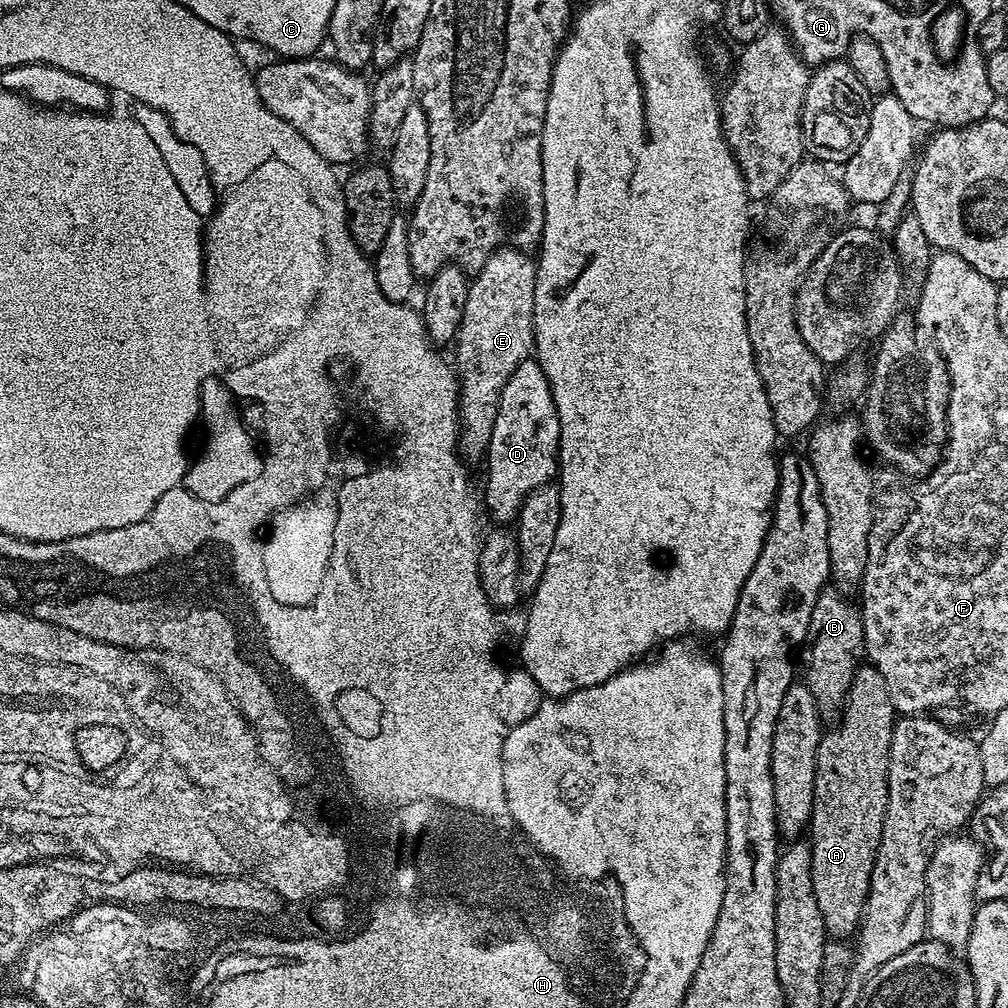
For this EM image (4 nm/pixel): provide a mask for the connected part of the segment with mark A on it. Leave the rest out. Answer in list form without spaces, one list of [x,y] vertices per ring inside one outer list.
[[[860,666],[856,669],[856,674],[852,682],[852,688],[848,692],[848,700],[844,704],[844,711],[835,725],[833,732],[825,731],[820,738],[820,745],[816,751],[816,777],[814,778],[814,802],[812,817],[810,821],[810,845],[812,850],[812,876],[814,895],[818,900],[818,907],[825,920],[825,930],[832,938],[848,938],[859,929],[860,918],[864,915],[864,903],[870,890],[870,878],[874,870],[874,862],[878,854],[878,846],[882,842],[882,822],[886,818],[886,802],[888,801],[888,763],[890,762],[890,742],[892,741],[892,731],[896,725],[898,713],[892,706],[892,699],[888,693],[886,682],[882,674],[871,666]]]

